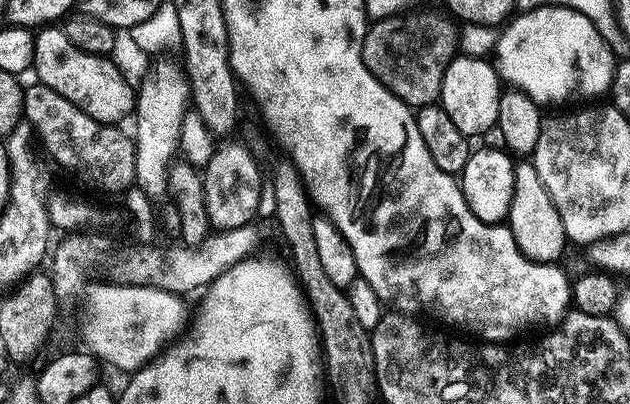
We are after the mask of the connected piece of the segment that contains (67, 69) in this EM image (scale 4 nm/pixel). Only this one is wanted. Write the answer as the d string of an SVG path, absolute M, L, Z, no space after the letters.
M41 27L36 30L32 72L37 73L38 82L51 87L51 91L63 95L67 103L75 103L79 111L104 125L117 125L128 113L130 116L134 112L135 89L132 84L129 86L120 67L109 57L79 51L79 47L67 39L64 28Z

